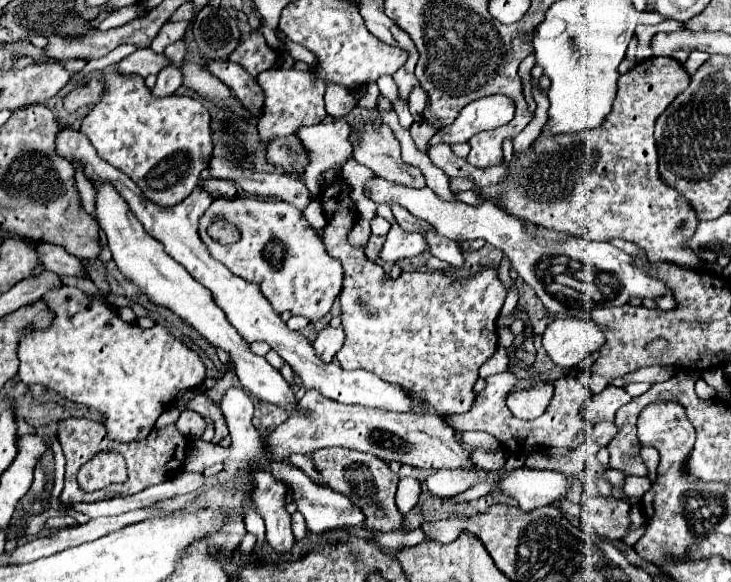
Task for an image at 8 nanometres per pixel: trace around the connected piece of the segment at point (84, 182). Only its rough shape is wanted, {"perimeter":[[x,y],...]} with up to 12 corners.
{"perimeter":[[74,162],[75,183],[82,206],[94,214],[94,188],[80,162]]}

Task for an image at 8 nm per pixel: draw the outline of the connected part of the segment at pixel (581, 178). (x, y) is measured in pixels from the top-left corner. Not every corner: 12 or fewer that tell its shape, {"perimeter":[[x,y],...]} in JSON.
{"perimeter":[[674,58],[618,78],[598,128],[470,166],[510,216],[652,262],[702,268],[698,218],[660,180],[656,118],[688,84]]}

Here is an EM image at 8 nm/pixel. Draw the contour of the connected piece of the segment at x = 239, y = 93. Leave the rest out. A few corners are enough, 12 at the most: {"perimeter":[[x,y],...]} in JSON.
{"perimeter":[[228,60],[204,66],[230,86],[252,112],[264,106],[264,92],[254,78]]}

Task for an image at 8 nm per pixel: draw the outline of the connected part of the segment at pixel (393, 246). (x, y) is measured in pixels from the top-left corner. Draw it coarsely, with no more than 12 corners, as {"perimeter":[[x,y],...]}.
{"perimeter":[[388,204],[376,214],[391,224],[378,252],[380,260],[394,264],[428,250],[420,234],[404,232]]}

